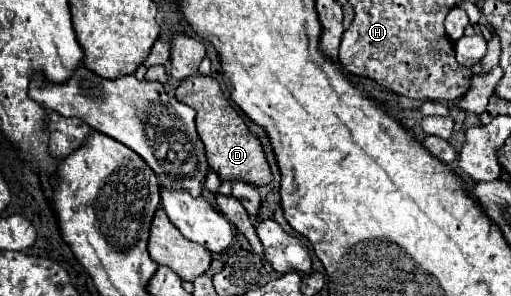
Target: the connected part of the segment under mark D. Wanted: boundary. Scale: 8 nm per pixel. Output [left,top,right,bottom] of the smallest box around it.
[175,74,271,186]

